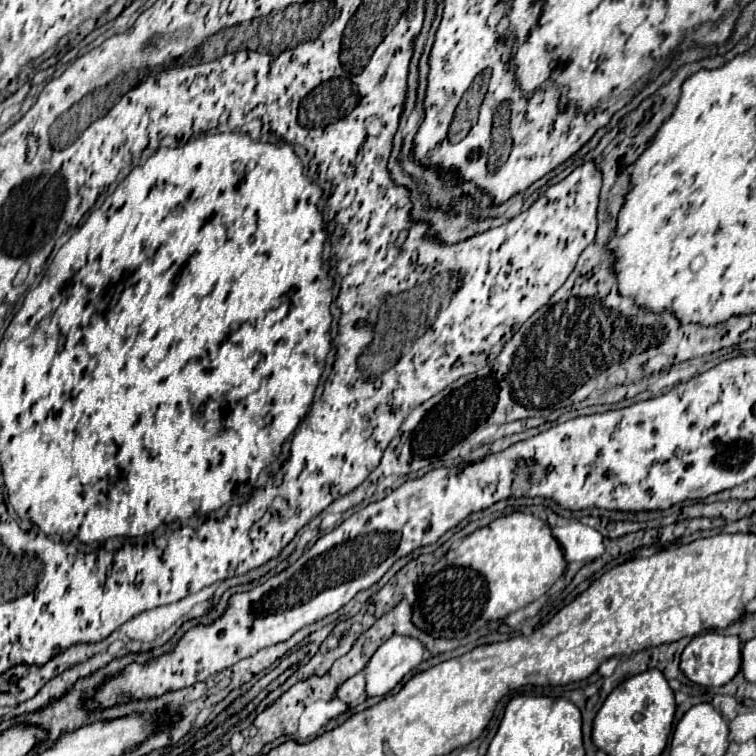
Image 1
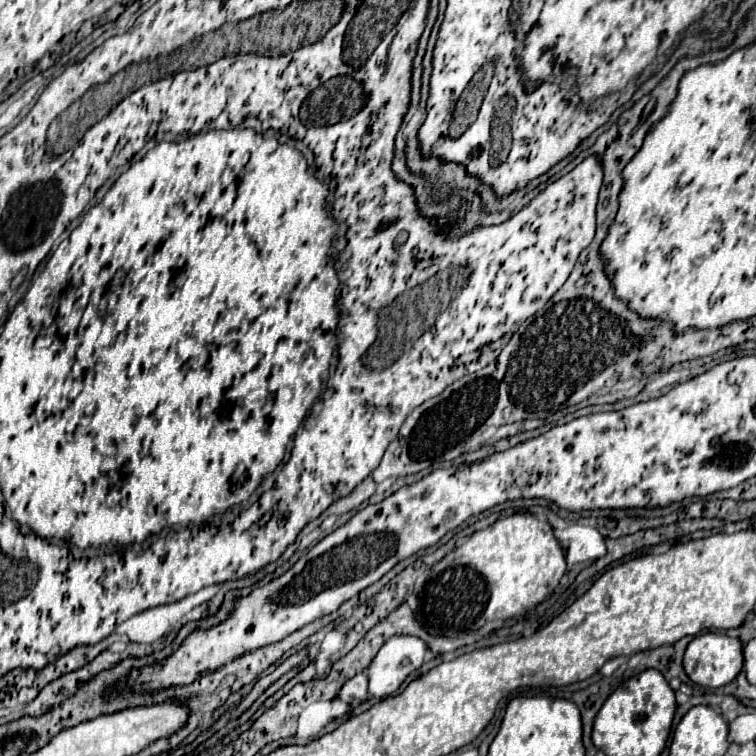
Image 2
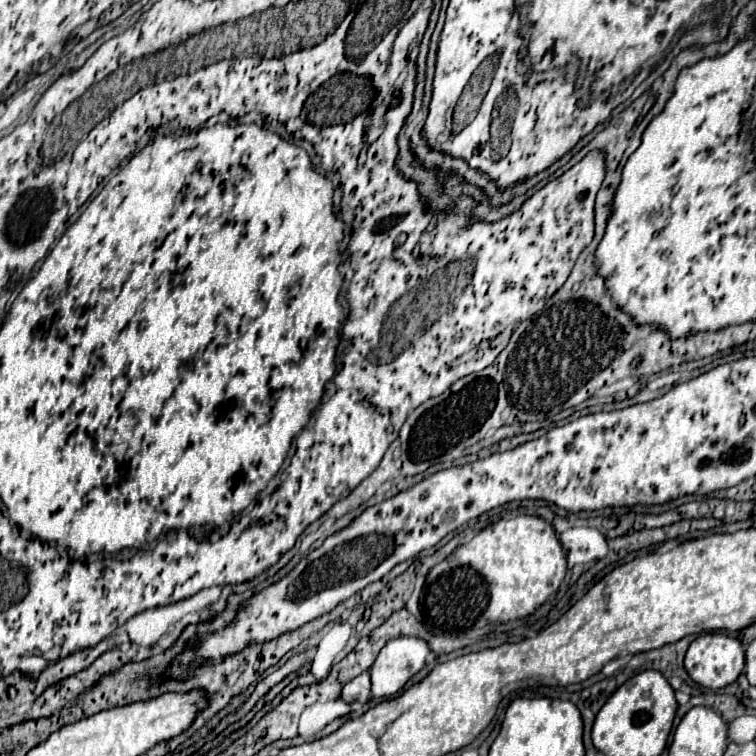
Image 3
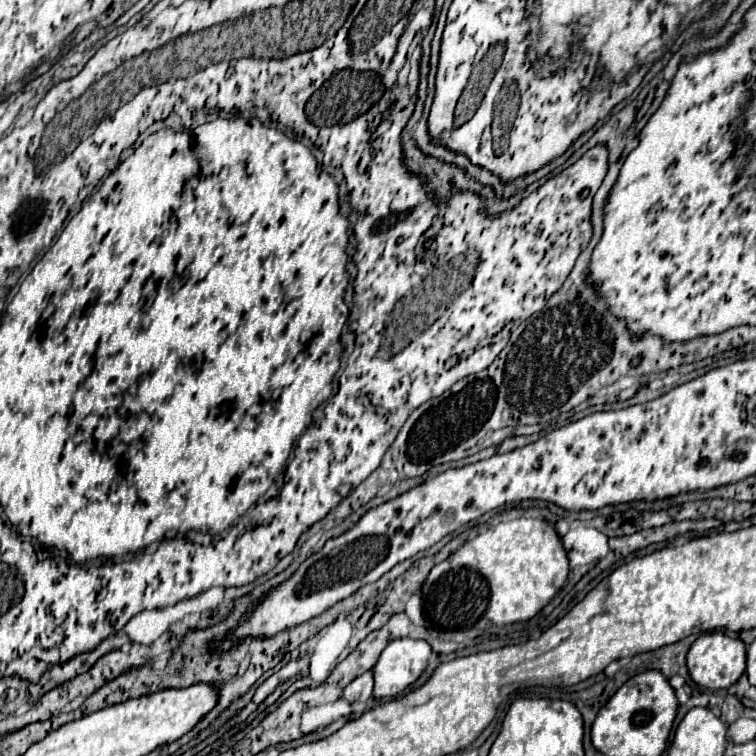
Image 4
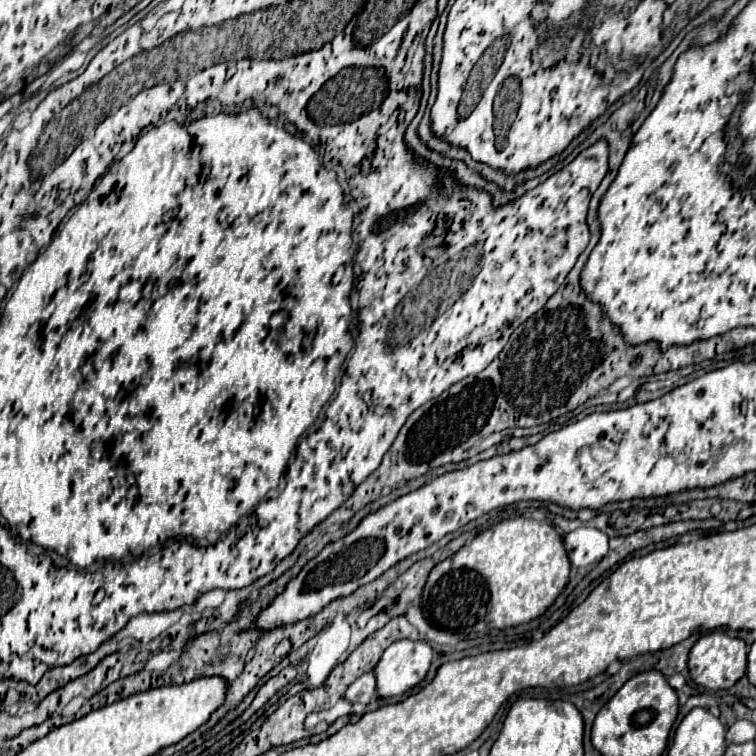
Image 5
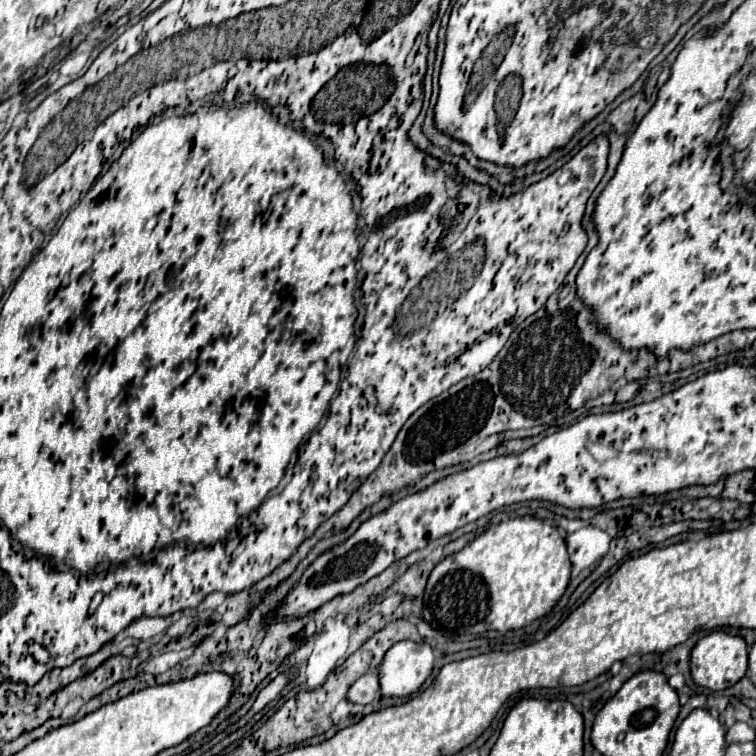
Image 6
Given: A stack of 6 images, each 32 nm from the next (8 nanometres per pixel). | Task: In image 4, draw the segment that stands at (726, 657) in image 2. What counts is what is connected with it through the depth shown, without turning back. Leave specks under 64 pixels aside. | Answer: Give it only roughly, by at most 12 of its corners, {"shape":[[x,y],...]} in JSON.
{"shape":[[702,634],[686,654],[690,678],[728,688],[746,668],[740,638]]}

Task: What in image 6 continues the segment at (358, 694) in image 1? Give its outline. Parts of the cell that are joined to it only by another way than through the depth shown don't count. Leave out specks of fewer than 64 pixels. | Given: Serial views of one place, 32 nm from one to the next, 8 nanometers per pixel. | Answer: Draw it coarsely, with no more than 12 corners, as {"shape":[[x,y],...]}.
{"shape":[[364,674],[350,686],[350,702],[370,704],[378,696],[378,676]]}

